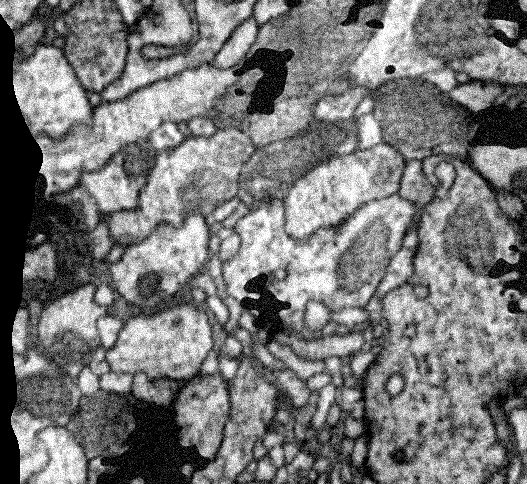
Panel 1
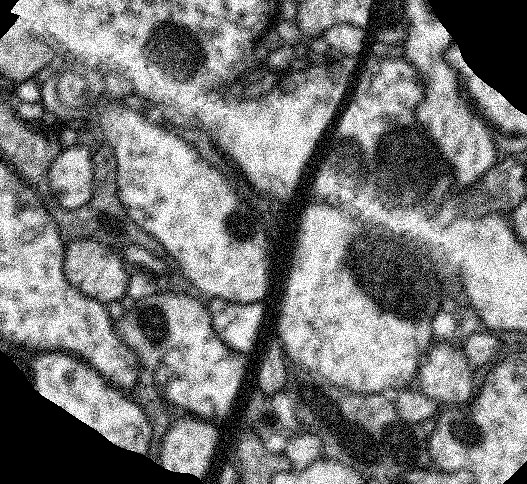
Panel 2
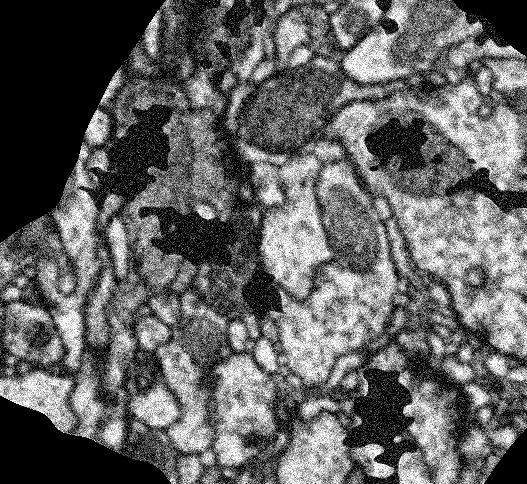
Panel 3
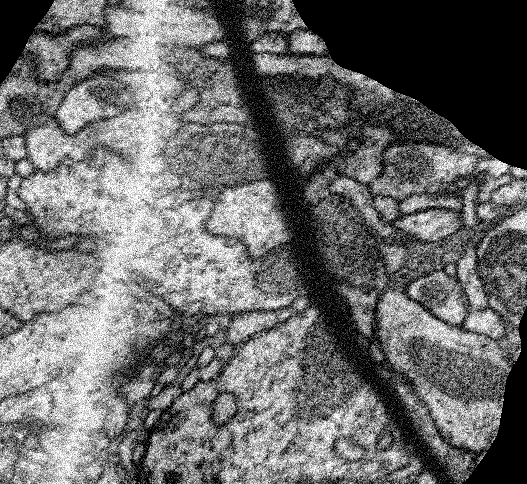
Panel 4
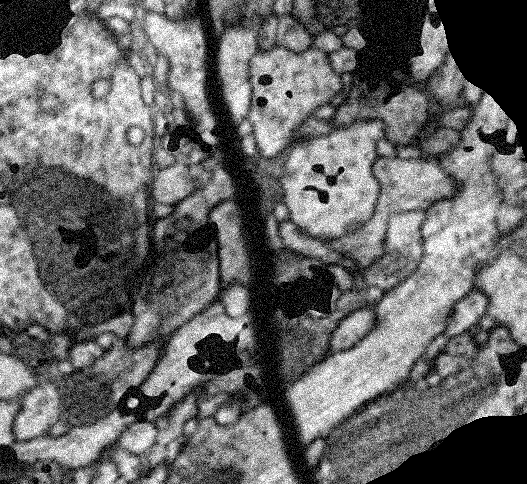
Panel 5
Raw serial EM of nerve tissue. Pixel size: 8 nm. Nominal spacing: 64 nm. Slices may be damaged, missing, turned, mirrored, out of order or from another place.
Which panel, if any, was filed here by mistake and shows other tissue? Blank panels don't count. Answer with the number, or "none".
2

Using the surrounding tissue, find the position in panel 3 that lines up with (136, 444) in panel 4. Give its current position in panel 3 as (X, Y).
(507, 365)

